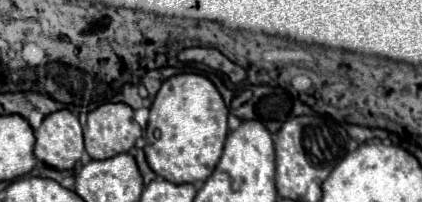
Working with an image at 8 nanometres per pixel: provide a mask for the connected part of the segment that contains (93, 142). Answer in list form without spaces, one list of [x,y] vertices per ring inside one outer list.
[[[104,103],[88,113],[84,125],[84,145],[92,159],[110,159],[134,147],[142,135],[134,121],[134,111],[126,103]]]

